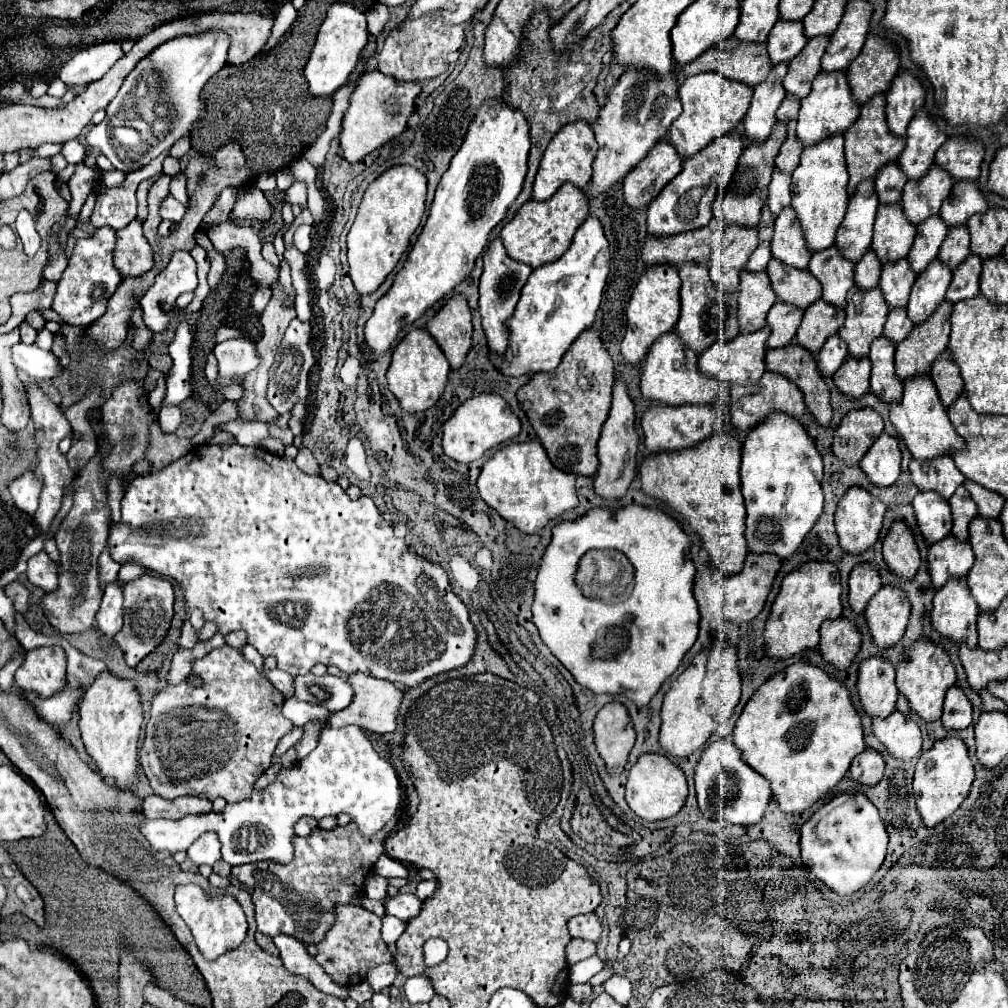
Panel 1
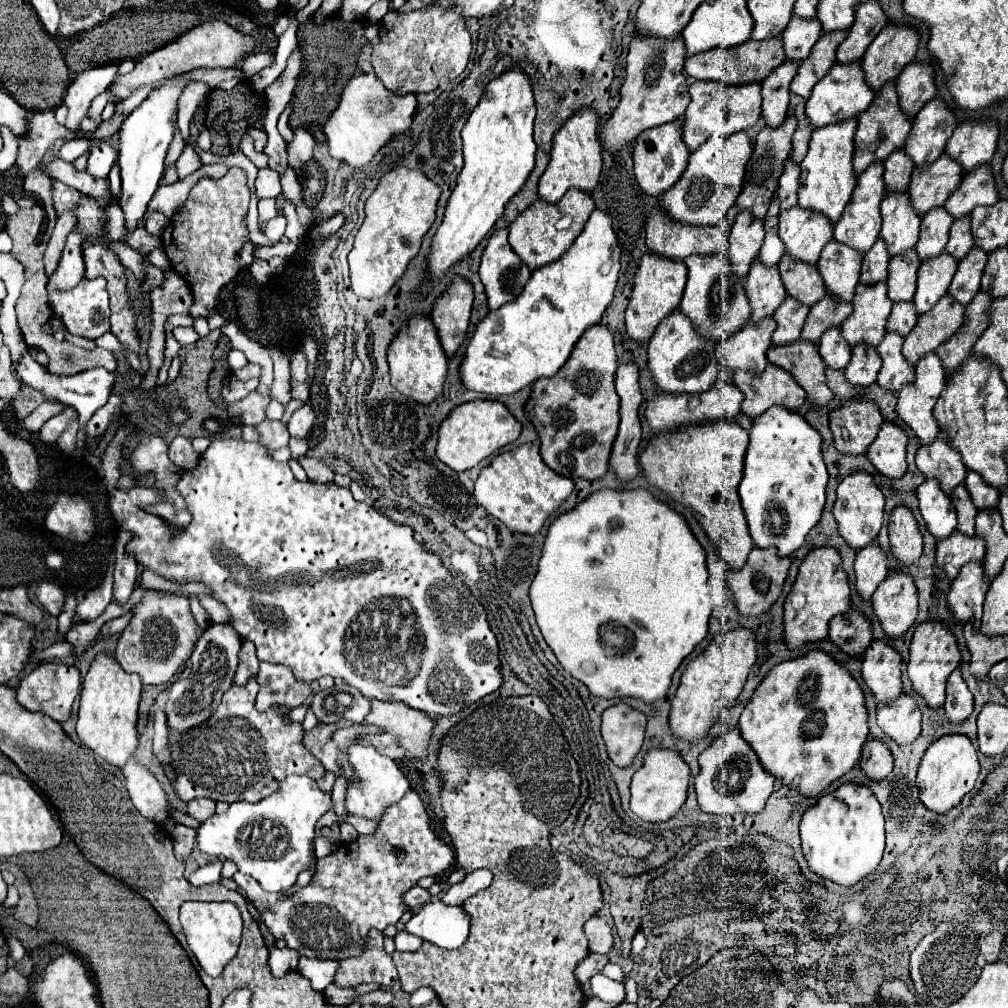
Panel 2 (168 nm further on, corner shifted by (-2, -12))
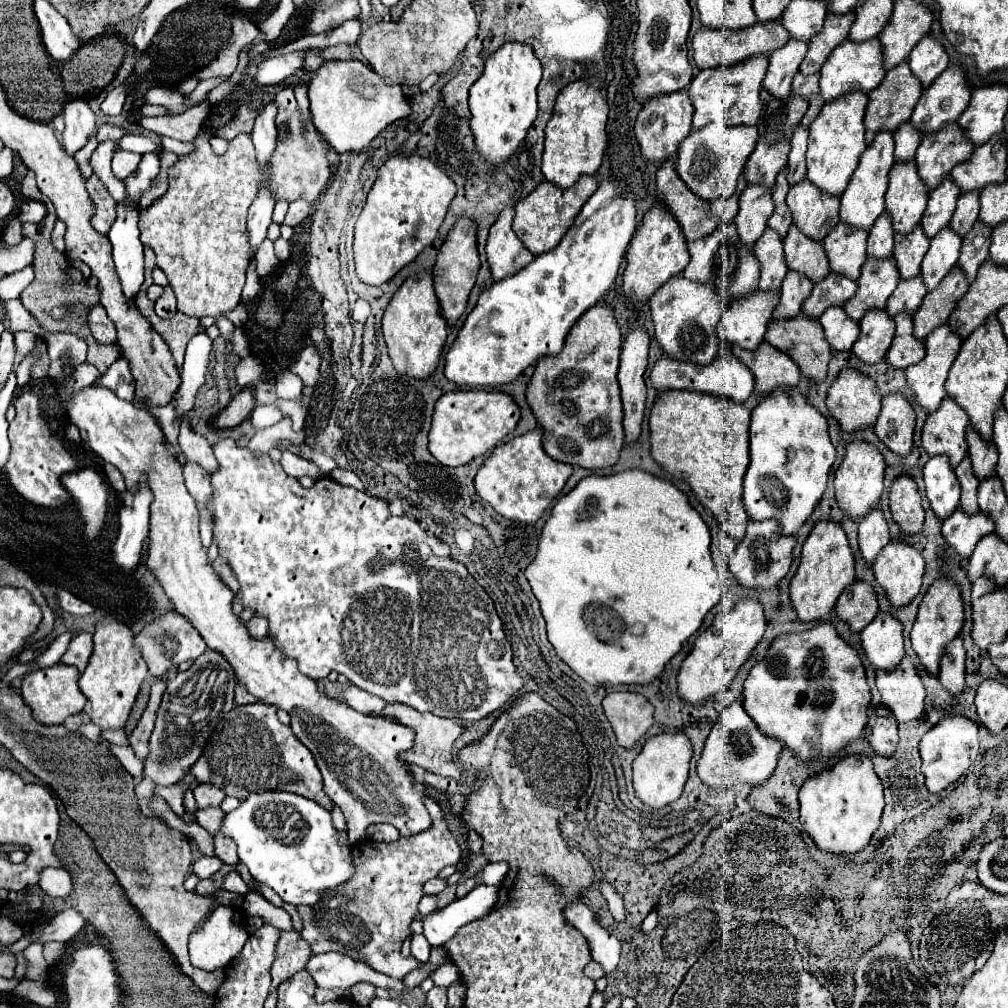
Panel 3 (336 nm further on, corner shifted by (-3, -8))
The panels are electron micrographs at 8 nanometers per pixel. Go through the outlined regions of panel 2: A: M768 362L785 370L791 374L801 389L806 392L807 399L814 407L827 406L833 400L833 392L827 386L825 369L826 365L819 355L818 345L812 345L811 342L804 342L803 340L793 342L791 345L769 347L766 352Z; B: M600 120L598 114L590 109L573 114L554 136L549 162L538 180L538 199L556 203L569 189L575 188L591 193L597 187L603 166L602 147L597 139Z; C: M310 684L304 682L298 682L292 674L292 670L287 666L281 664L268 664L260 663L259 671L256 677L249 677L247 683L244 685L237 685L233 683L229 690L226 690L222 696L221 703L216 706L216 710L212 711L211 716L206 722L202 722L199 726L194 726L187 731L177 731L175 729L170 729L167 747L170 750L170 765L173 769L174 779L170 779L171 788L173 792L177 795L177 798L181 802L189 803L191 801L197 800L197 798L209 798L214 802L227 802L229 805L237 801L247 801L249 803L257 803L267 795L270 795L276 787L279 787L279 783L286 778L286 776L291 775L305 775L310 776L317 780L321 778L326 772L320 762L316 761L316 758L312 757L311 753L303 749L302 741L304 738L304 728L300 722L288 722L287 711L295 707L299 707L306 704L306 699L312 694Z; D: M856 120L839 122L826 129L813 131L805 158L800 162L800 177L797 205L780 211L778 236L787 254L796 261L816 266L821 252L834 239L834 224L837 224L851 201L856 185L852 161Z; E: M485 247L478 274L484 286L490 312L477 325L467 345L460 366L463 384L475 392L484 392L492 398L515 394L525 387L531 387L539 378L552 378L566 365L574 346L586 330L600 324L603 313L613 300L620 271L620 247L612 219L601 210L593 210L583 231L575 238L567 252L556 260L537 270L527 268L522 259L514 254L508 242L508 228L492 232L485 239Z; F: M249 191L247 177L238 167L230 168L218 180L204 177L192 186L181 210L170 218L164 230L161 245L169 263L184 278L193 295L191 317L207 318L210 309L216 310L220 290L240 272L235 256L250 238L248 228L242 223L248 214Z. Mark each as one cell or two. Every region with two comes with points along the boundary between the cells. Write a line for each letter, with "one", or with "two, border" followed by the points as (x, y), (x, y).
A: one
B: one
C: two, border (256, 677), (258, 691), (255, 705), (260, 710), (269, 705), (274, 705), (286, 712)
D: two, border (796, 205), (800, 208), (818, 212), (833, 225)
E: two, border (532, 270), (522, 291), (513, 301), (509, 301), (490, 311)
F: one

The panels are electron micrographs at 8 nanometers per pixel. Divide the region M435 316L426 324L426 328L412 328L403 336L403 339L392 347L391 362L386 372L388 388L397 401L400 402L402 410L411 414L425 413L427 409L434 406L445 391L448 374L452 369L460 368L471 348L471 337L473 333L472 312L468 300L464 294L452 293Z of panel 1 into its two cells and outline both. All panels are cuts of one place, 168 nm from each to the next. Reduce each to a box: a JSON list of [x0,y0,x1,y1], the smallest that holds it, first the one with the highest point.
[[426,293,472,369],[386,328,451,415]]

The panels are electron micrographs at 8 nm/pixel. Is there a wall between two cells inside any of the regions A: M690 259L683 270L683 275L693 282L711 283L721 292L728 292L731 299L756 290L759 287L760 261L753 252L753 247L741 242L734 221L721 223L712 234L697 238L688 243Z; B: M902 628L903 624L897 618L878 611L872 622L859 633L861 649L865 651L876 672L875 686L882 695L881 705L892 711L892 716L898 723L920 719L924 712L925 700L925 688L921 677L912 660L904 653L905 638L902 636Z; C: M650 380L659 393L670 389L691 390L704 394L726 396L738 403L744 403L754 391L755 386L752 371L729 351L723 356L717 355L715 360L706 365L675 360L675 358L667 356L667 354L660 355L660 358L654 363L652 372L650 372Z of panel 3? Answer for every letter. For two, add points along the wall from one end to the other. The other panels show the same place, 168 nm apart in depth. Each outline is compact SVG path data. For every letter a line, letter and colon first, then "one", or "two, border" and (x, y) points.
A: one
B: two, border (904, 655), (891, 669), (881, 668), (875, 671)
C: one

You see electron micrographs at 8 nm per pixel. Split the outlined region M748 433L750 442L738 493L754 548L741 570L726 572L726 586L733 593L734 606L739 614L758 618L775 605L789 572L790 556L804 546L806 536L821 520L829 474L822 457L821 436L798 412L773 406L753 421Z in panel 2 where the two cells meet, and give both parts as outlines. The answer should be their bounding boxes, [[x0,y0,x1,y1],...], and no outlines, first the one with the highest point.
[[738,406,829,558],[726,547,791,618]]

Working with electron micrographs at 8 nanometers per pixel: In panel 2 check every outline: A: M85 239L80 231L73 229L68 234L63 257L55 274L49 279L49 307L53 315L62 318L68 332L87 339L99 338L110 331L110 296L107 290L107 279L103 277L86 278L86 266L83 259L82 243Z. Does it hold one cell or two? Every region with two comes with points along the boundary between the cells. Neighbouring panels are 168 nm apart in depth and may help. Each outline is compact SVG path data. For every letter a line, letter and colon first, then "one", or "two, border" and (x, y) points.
A: two, border (84, 277), (69, 288), (53, 290), (48, 293)

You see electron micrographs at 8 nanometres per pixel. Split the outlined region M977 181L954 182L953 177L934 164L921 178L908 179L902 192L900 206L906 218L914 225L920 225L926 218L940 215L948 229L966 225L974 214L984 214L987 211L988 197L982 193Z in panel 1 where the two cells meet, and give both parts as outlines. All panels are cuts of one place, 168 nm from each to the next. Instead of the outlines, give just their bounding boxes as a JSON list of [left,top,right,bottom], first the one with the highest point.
[[900,164,953,225],[940,181,988,229]]

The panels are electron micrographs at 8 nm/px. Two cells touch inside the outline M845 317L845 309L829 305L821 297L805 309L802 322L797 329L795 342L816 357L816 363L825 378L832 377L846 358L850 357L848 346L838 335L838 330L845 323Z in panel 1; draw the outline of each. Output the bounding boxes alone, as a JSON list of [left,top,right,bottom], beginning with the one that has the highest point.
[[795,297,845,357],[816,334,850,378]]

